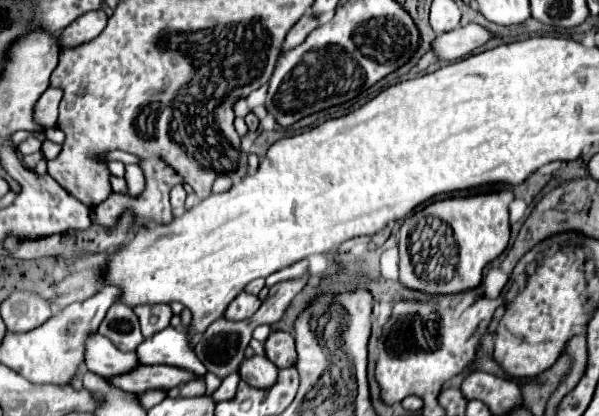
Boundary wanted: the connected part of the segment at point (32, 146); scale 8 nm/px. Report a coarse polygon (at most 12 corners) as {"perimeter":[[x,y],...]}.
{"perimeter":[[28,137],[18,145],[22,155],[40,151],[40,139]]}

